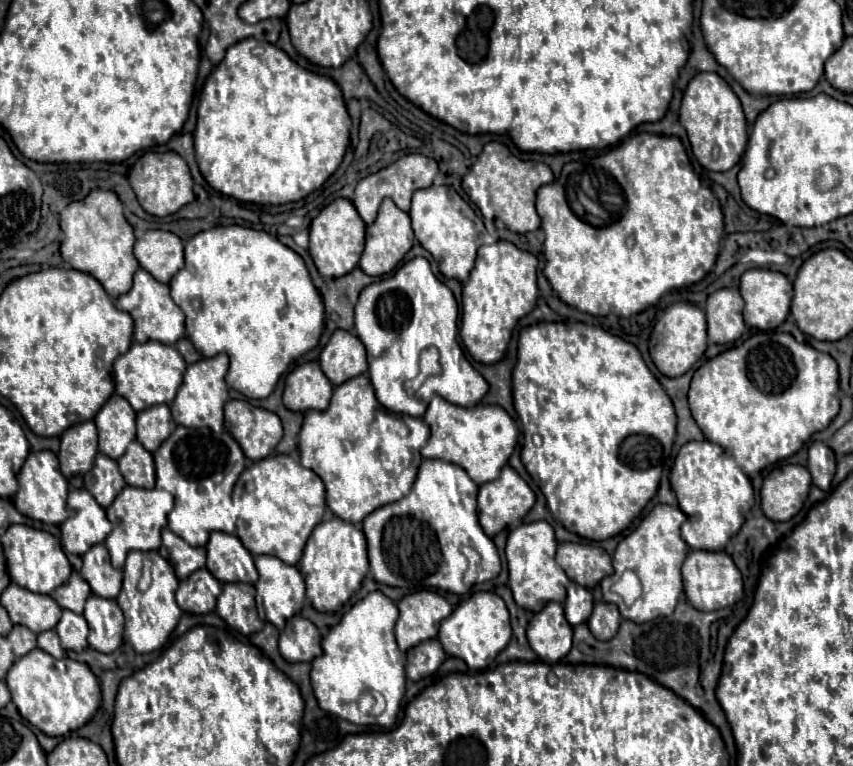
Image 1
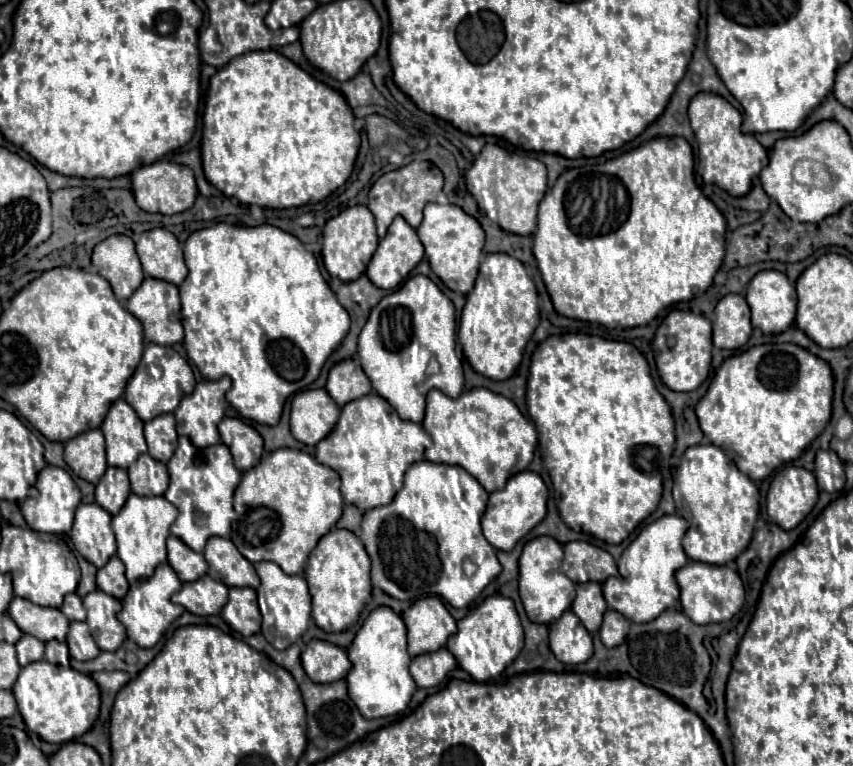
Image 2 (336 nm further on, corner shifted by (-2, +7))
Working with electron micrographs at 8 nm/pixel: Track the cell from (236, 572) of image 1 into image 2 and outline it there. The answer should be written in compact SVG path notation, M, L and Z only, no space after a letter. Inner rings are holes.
M213 536L205 546L205 560L209 564L209 576L225 582L225 586L251 586L257 588L261 582L253 564L235 548L229 538Z

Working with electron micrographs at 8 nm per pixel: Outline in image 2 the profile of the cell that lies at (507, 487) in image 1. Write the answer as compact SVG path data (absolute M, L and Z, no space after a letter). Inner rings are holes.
M531 470L517 472L509 478L503 490L491 492L487 510L481 518L483 534L491 542L491 546L497 550L511 550L535 524L539 524L547 514L547 494L549 492L541 476Z

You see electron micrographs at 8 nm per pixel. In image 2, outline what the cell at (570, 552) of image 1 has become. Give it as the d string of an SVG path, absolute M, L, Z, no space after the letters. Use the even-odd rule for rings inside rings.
M589 542L563 544L563 572L573 582L605 582L609 576L617 576L617 564L613 556Z

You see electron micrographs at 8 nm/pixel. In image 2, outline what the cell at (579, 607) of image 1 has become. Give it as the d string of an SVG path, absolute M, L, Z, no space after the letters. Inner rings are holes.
M599 582L577 584L577 596L573 600L571 610L579 616L581 624L589 632L597 632L601 626L603 612L607 610L607 604L605 604L605 598L601 592L601 584Z

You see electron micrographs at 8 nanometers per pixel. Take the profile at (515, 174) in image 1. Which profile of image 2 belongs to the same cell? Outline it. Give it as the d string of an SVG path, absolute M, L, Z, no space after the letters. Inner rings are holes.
M485 144L481 154L465 174L467 190L477 200L483 214L511 234L533 234L537 228L537 208L547 190L547 168L543 162L507 152L497 144Z

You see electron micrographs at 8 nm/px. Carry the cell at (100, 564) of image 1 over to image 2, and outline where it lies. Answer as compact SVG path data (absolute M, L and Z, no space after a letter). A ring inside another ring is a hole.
M111 556L109 562L97 570L97 588L119 600L125 596L125 590L129 590L125 566L117 556Z

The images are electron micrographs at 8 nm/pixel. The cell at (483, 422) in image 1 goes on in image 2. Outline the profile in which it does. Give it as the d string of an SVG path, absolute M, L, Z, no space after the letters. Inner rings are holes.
M473 388L459 398L449 398L441 390L427 394L427 412L423 426L433 440L433 446L425 452L431 462L445 462L465 468L473 478L485 486L487 492L499 490L505 482L525 470L535 454L537 430L523 418L519 408L505 396L487 388ZM489 466L493 474L489 474Z

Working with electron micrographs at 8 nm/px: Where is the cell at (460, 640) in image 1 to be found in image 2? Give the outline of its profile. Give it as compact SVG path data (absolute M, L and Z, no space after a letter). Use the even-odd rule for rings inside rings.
M489 596L473 612L457 622L459 630L449 636L447 650L457 658L459 666L473 676L477 682L495 680L501 676L505 666L513 662L523 646L523 628L511 598Z

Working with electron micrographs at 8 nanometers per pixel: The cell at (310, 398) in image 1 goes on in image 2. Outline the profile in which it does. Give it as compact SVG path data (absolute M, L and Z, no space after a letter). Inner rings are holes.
M325 388L297 392L291 400L291 434L307 446L315 446L325 438L337 418L339 406Z

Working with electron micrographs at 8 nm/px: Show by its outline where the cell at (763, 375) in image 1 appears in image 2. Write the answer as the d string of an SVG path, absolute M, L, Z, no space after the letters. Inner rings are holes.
M761 344L729 356L715 372L707 394L697 402L695 412L703 434L711 444L721 446L735 466L753 480L771 476L779 466L795 460L815 440L831 418L833 372L829 364L797 344Z

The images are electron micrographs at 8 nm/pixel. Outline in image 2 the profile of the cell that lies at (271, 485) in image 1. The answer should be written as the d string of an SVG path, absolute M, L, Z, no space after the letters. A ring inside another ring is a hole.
M279 448L261 458L257 466L243 472L241 482L235 490L235 512L237 512L237 528L231 534L233 544L249 562L271 560L283 568L285 574L301 574L307 562L309 552L315 548L317 540L327 534L333 524L339 520L343 510L343 496L339 492L339 474L325 464L319 464L311 454Z

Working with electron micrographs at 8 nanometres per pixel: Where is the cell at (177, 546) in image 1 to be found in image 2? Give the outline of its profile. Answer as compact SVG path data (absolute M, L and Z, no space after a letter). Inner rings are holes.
M167 538L167 560L181 578L181 582L193 582L207 572L207 562L203 554L191 550L181 538Z

